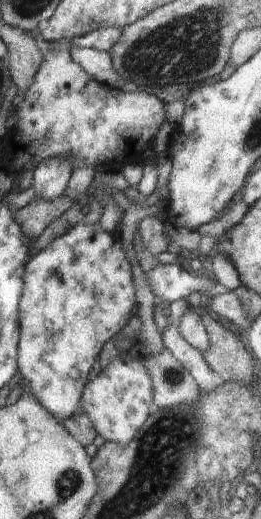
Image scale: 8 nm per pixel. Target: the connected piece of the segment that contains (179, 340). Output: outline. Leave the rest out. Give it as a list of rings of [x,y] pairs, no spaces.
[[[170,323],[162,335],[165,349],[175,357],[175,360],[182,366],[181,369],[193,377],[200,391],[205,394],[216,391],[222,382],[207,364],[203,353],[186,343],[178,327]]]

